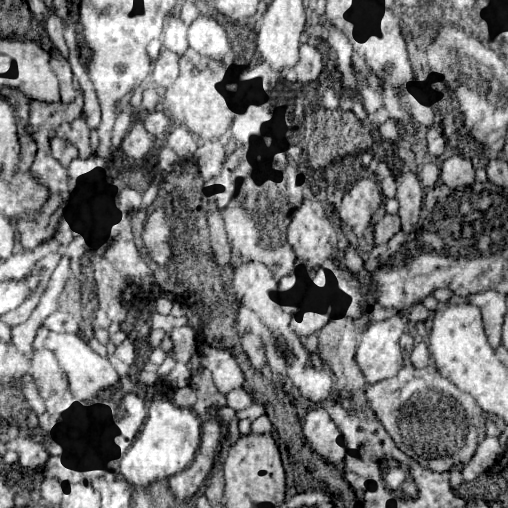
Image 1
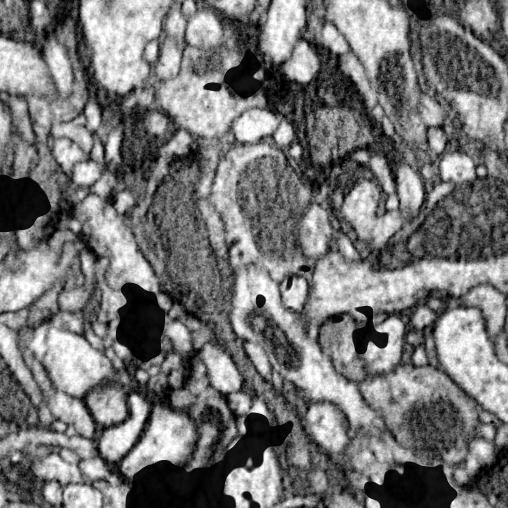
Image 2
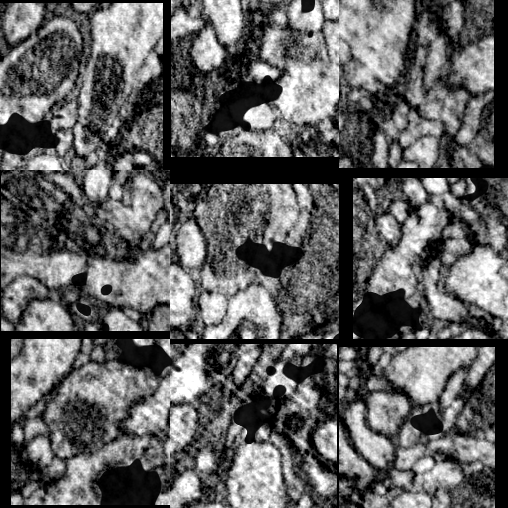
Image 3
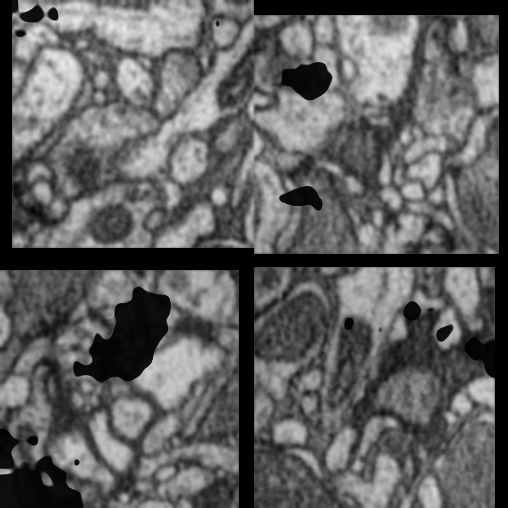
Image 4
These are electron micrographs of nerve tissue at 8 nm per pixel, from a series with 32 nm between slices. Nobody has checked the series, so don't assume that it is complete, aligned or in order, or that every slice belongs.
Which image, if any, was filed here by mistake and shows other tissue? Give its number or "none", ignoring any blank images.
none

